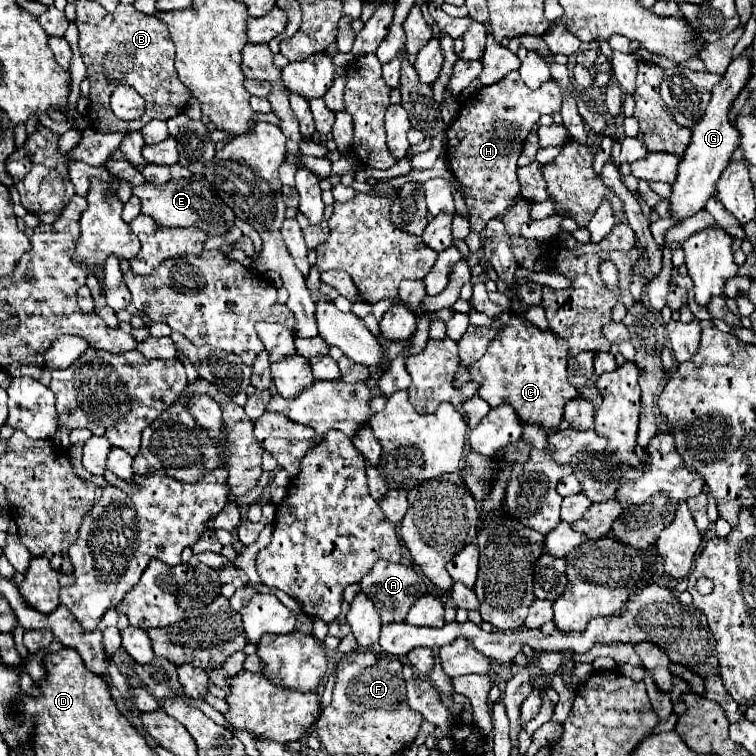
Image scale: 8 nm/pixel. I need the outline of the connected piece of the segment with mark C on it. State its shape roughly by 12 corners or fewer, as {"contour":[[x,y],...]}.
{"contour":[[511,313],[485,355],[475,381],[491,407],[557,431],[567,339]]}

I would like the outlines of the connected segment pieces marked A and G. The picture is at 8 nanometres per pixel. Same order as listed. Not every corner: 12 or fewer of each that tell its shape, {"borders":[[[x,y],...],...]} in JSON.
{"borders":[[[377,561],[361,579],[381,625],[403,623],[425,579],[409,565]],[[751,45],[729,63],[693,127],[669,197],[683,221],[705,207],[739,147],[729,107],[751,77]]]}

